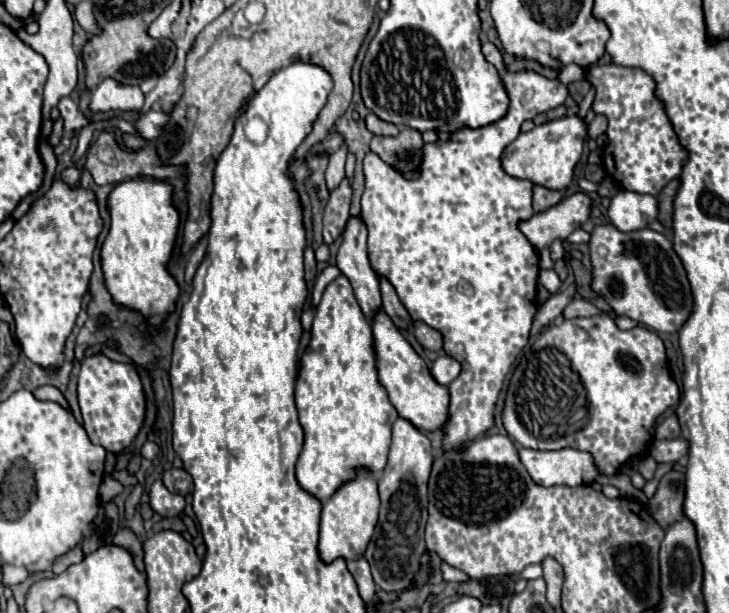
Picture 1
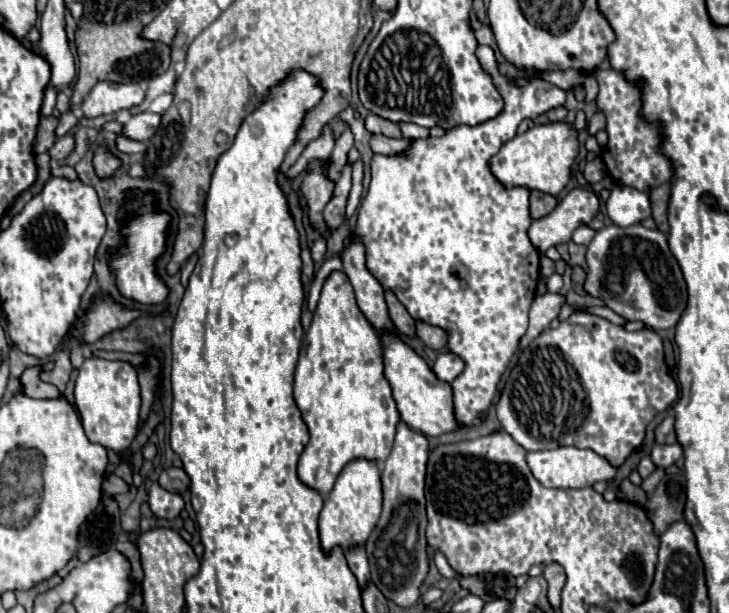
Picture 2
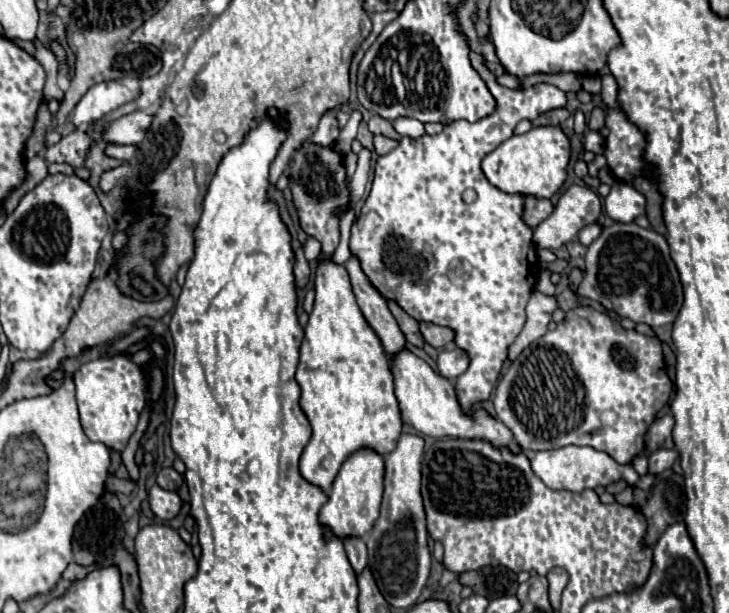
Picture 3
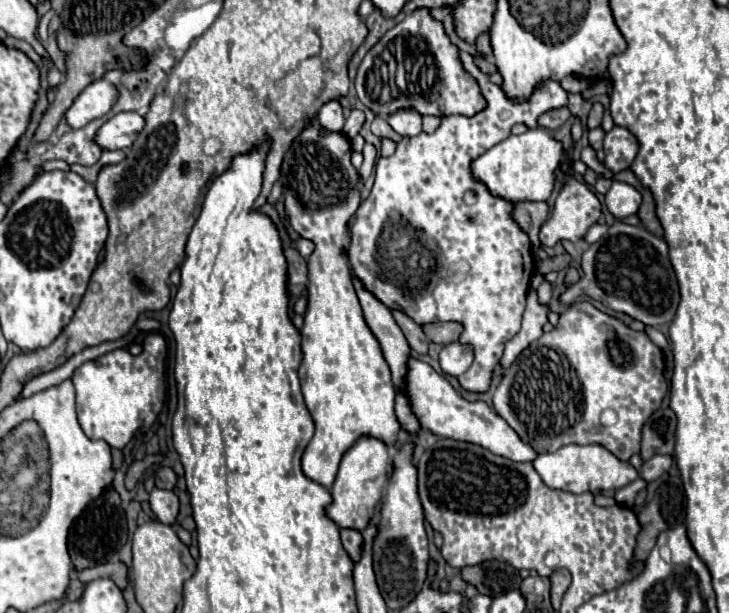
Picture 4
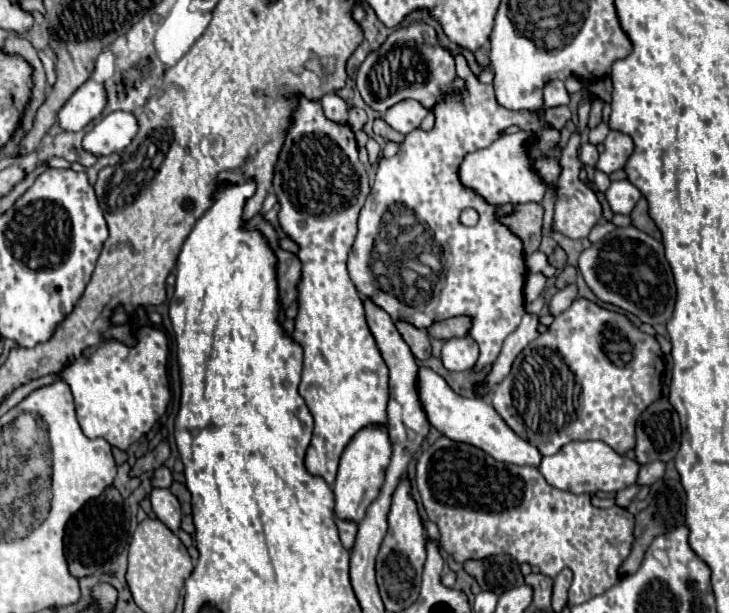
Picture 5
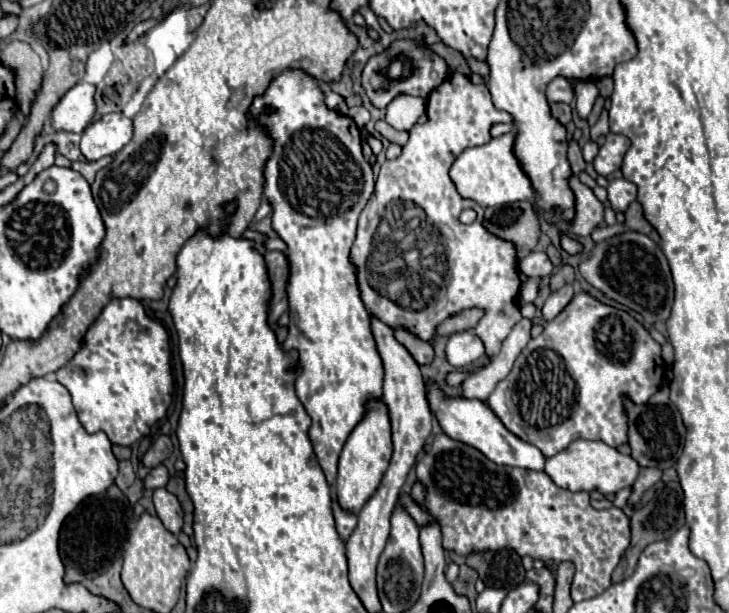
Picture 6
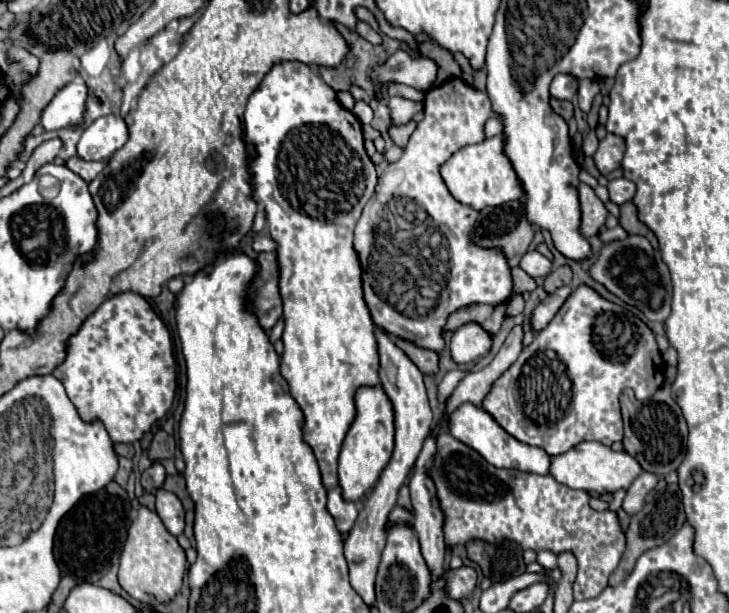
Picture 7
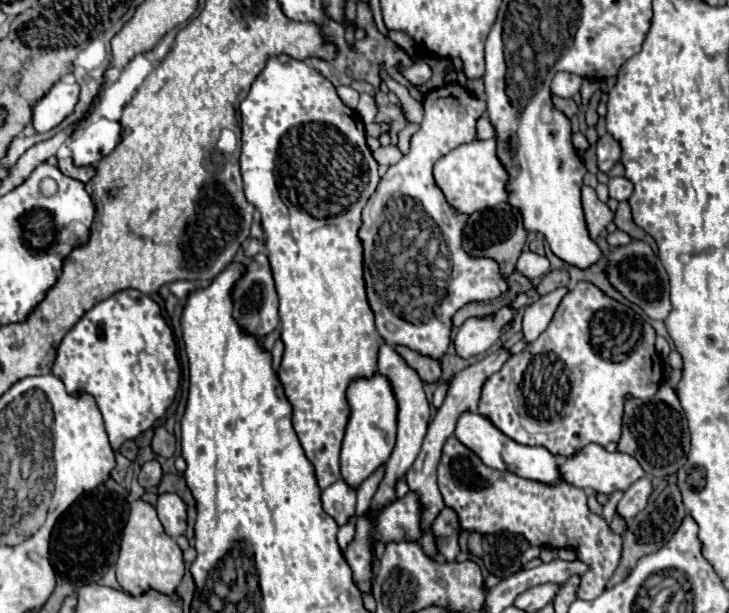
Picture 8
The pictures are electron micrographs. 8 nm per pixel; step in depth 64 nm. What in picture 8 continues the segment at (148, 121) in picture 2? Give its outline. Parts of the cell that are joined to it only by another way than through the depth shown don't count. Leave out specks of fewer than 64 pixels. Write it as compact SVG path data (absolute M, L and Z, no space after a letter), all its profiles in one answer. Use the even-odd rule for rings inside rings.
M94 118L72 136L68 148L72 152L74 166L96 166L104 156L108 156L120 142L120 124Z

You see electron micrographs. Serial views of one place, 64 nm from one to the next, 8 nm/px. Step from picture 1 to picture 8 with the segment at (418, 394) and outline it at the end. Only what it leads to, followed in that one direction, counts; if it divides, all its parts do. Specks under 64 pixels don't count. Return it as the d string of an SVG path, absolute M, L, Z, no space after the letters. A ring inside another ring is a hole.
M464 412L460 418L458 418L458 424L456 424L456 432L454 436L466 446L470 448L486 466L494 468L494 470L500 470L500 472L512 472L520 478L526 478L526 480L536 480L536 482L542 482L542 484L548 484L548 486L556 486L562 482L562 474L560 474L560 460L550 454L548 448L544 446L522 446L518 442L514 442L512 438L504 436L488 418L476 414L476 412Z

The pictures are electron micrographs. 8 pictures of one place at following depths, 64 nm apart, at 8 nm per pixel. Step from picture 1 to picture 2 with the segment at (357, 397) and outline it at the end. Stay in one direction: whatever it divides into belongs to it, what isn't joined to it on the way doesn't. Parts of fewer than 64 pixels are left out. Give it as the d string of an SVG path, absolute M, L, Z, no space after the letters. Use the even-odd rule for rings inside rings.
M340 270L330 272L330 276L324 280L320 300L312 316L312 324L300 348L300 360L296 366L296 382L294 382L294 398L310 430L310 442L306 444L298 460L298 476L306 486L318 490L322 498L328 498L334 480L338 478L346 462L356 458L384 462L390 456L394 436L396 436L396 426L400 424L400 412L392 398L392 388L384 376L382 342L378 332L360 312L354 298L352 284L348 276Z

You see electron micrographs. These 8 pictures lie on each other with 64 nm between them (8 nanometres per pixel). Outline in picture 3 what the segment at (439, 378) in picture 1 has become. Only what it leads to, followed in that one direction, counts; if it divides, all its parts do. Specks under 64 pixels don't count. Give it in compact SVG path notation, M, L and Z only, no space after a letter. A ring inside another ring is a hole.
M452 346L438 354L438 370L448 380L456 380L468 368L468 364L470 364L468 354L458 346Z

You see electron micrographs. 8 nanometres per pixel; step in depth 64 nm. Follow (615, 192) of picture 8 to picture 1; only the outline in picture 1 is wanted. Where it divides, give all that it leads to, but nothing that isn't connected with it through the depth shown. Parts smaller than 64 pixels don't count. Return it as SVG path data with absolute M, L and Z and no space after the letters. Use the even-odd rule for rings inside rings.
M620 190L608 206L612 224L622 232L632 232L648 226L658 214L658 202L654 196L638 194L632 190Z

